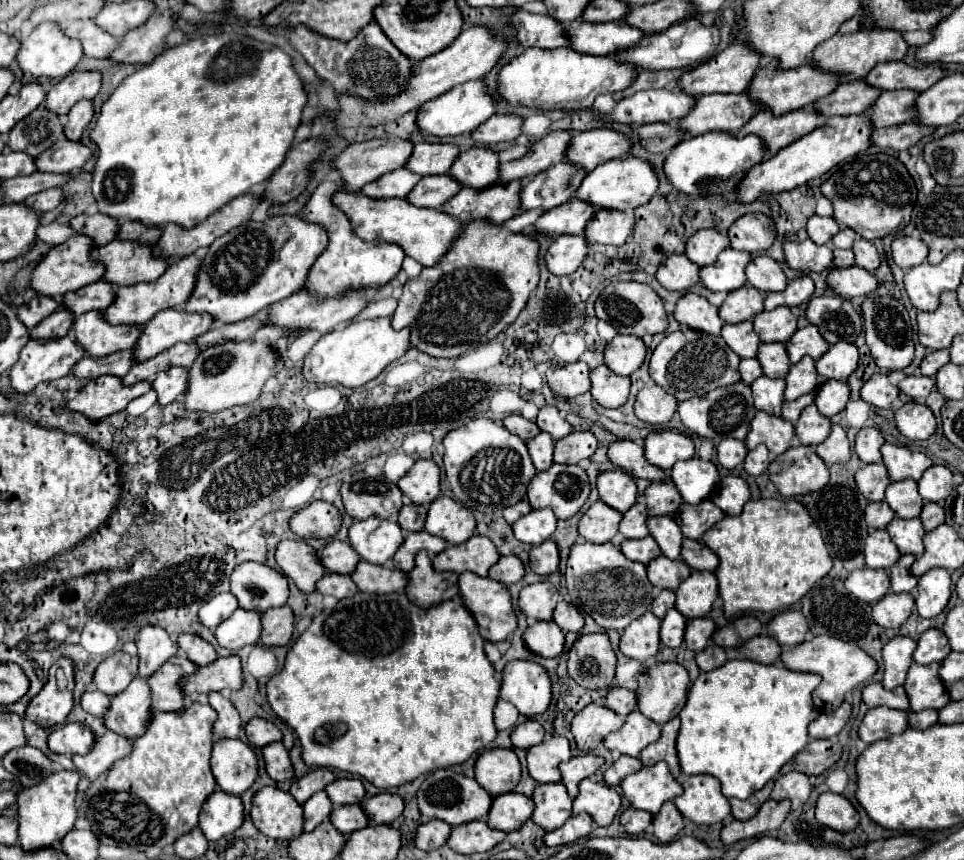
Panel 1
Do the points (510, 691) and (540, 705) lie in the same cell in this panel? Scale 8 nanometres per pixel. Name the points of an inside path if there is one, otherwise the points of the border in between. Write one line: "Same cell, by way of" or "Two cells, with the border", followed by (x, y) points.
Same cell, by way of (514, 688), (524, 686)

